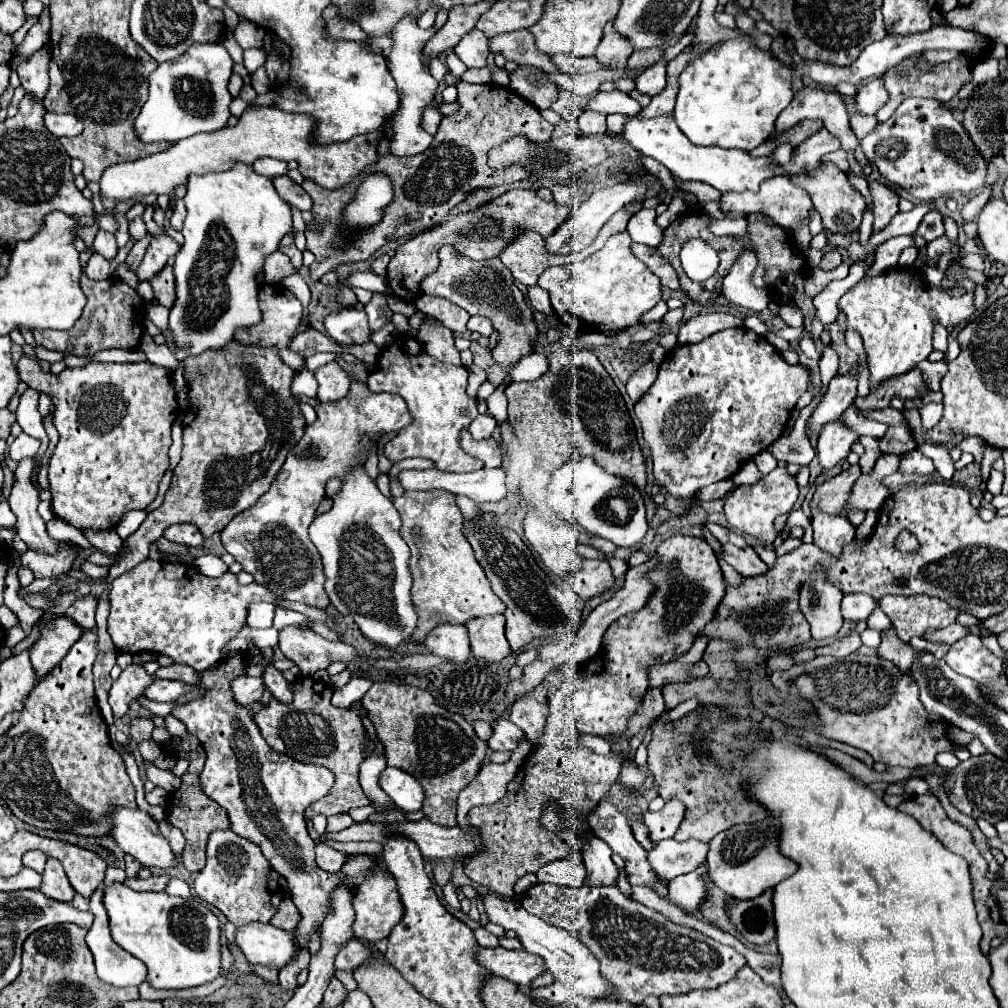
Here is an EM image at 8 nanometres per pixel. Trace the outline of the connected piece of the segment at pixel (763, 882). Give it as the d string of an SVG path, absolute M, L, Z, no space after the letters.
M769 821L753 825L735 825L727 831L717 833L709 841L709 855L705 865L711 883L719 887L725 895L739 901L759 897L763 891L773 889L777 883L797 871L797 865L779 853L777 831Z

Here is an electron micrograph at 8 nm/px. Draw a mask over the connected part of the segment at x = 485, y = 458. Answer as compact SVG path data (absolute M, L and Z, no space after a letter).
M463 431L463 437L461 437L461 447L481 459L485 463L485 467L501 467L503 465L503 453L501 453L501 447L495 443L495 439L487 439L487 441L473 441L469 431Z

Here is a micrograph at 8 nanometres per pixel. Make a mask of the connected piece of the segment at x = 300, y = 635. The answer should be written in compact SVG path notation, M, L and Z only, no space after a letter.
M299 625L285 627L279 631L279 649L287 659L291 659L303 673L311 677L319 669L327 669L335 661L359 659L359 653L343 641L329 641L315 631L301 629Z

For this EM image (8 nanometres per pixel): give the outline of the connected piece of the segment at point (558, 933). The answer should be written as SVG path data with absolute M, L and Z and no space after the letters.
M485 891L485 895L481 895L481 899L485 901L485 911L489 915L489 921L511 929L519 935L523 949L527 953L539 955L545 961L545 967L553 973L555 981L565 983L565 987L573 989L577 995L587 997L587 999L607 999L607 995L611 993L611 983L607 983L601 973L599 973L599 963L593 957L593 953L581 945L581 941L577 941L569 931L557 929L549 923L545 923L543 919L537 919L533 915L529 915L521 905L515 905L513 901L505 901L497 895L491 895Z

